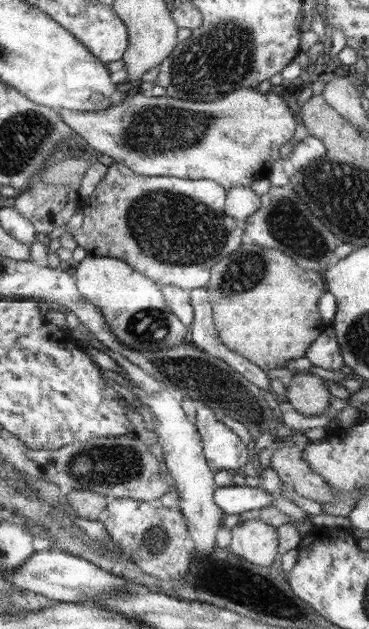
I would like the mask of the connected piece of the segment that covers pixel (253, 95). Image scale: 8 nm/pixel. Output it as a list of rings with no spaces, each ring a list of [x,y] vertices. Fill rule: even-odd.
[[[254,87],[242,88],[238,91],[233,91],[219,99],[218,101],[203,102],[191,99],[178,99],[170,96],[159,96],[159,97],[146,97],[142,91],[132,89],[126,90],[121,100],[118,101],[117,105],[112,104],[103,110],[79,112],[67,109],[58,110],[61,118],[71,126],[71,128],[80,135],[97,153],[108,155],[112,157],[116,162],[122,163],[122,166],[130,168],[130,170],[138,173],[145,177],[176,177],[179,179],[192,179],[192,180],[209,180],[220,183],[227,191],[232,188],[238,187],[251,187],[256,180],[261,178],[267,178],[270,176],[274,162],[283,158],[280,154],[280,148],[294,137],[294,131],[298,127],[298,115],[292,113],[292,109],[288,107],[288,103],[284,101],[283,97],[278,94],[278,89],[274,91],[272,88],[265,94],[260,93]]]

